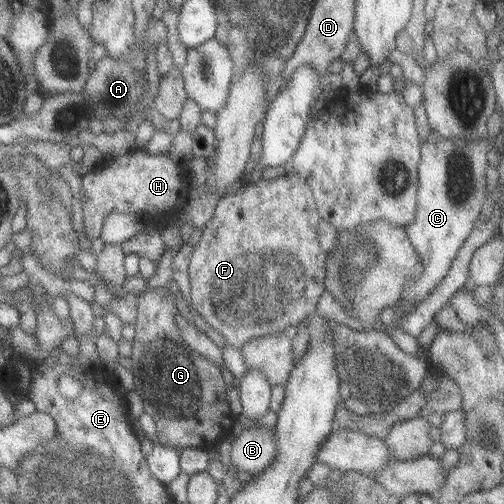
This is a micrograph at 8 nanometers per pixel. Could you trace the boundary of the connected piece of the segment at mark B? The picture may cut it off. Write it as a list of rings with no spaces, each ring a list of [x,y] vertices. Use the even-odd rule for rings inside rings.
[[[259,424],[236,430],[229,448],[229,464],[239,473],[258,475],[275,458],[275,433]]]

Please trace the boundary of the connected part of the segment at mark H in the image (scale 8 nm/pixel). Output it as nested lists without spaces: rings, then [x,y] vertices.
[[[135,142],[135,146],[132,146],[131,151],[122,154],[121,156],[113,156],[113,158],[107,158],[107,156],[101,155],[101,160],[93,166],[93,169],[89,172],[82,175],[81,179],[81,188],[80,188],[80,200],[81,204],[81,212],[82,212],[82,221],[83,221],[83,231],[84,234],[89,240],[95,240],[95,238],[100,238],[100,228],[106,214],[111,214],[111,212],[117,212],[117,214],[138,214],[139,218],[141,218],[141,222],[147,226],[147,230],[145,232],[139,232],[139,234],[157,234],[160,236],[162,230],[167,230],[167,228],[173,228],[173,232],[175,232],[175,236],[177,236],[177,242],[173,244],[173,246],[167,246],[165,242],[163,242],[163,246],[165,246],[165,250],[168,248],[174,247],[180,243],[178,238],[180,237],[179,231],[176,229],[176,226],[173,226],[172,221],[178,217],[178,213],[181,212],[182,208],[185,206],[185,202],[187,202],[187,194],[189,194],[189,184],[187,178],[187,163],[183,162],[184,164],[177,164],[173,162],[166,154],[159,153],[159,154],[151,154],[149,152],[145,152],[144,149],[141,149],[140,144]]]

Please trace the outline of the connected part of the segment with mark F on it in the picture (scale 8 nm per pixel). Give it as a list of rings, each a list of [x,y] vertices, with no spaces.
[[[287,171],[285,175],[275,177],[269,181],[258,180],[251,184],[241,185],[233,192],[222,196],[218,200],[217,206],[215,206],[212,217],[204,224],[198,241],[193,243],[186,268],[191,295],[189,302],[191,302],[191,306],[197,312],[198,317],[203,318],[215,332],[221,334],[229,346],[238,349],[244,342],[253,340],[253,337],[269,336],[269,333],[282,332],[282,329],[289,328],[289,325],[301,324],[303,318],[315,312],[317,300],[319,300],[319,296],[323,294],[324,290],[323,278],[325,278],[325,257],[327,253],[321,251],[317,241],[317,226],[320,223],[320,216],[317,214],[310,188],[305,180],[291,171]]]

